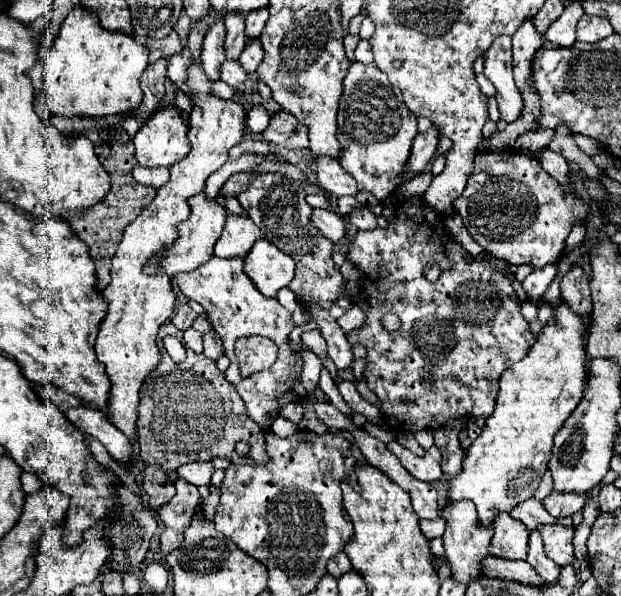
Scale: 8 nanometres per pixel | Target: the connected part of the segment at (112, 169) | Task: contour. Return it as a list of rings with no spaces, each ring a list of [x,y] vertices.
[[[131,142],[129,144],[117,144],[115,148],[111,146],[109,152],[101,154],[101,162],[103,162],[103,166],[111,178],[111,190],[107,192],[107,196],[83,212],[67,212],[65,214],[65,218],[71,224],[77,238],[81,238],[89,246],[89,254],[95,262],[95,270],[97,270],[97,286],[95,286],[97,290],[103,290],[105,284],[109,284],[109,272],[111,272],[109,260],[113,258],[117,244],[121,242],[121,234],[123,234],[125,226],[129,222],[133,222],[133,218],[137,218],[141,214],[141,210],[145,206],[149,206],[149,202],[153,202],[155,192],[157,192],[155,188],[143,186],[133,178],[131,170],[135,168],[137,160],[135,160],[135,146]]]

